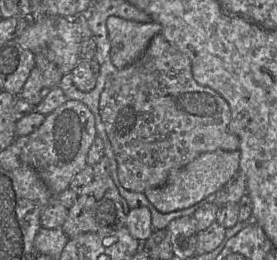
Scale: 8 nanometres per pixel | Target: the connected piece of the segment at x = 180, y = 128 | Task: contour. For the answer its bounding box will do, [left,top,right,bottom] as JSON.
[99,34,239,193]

